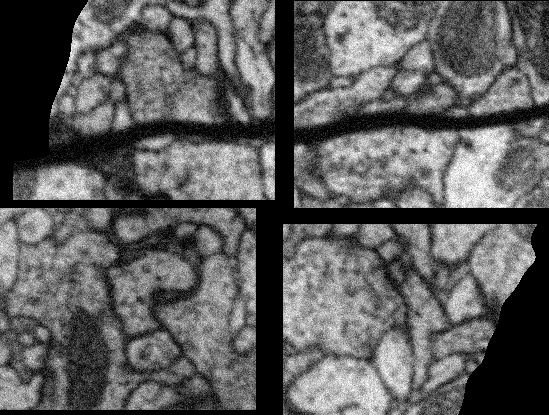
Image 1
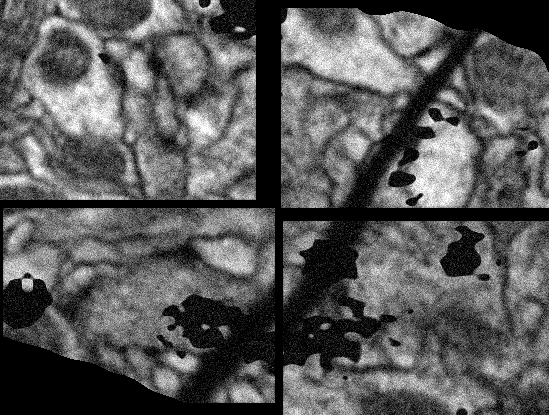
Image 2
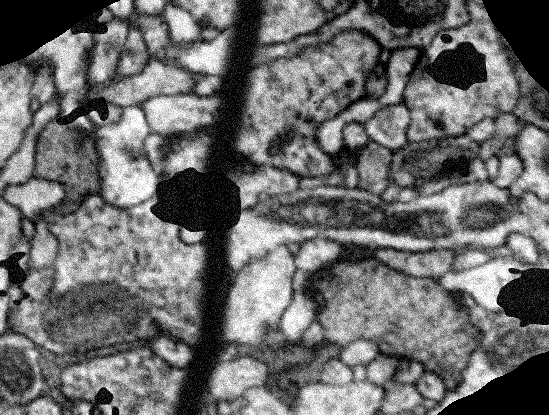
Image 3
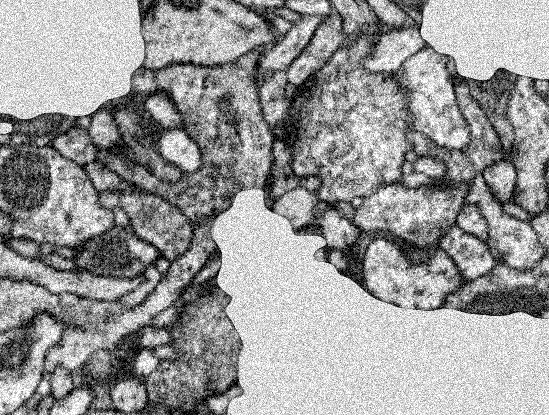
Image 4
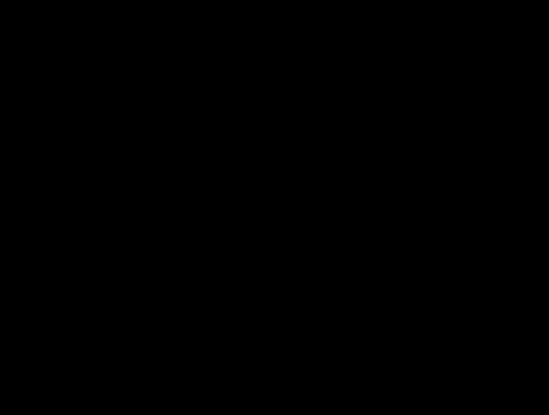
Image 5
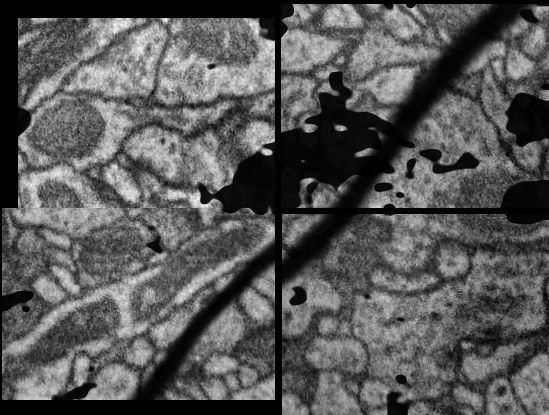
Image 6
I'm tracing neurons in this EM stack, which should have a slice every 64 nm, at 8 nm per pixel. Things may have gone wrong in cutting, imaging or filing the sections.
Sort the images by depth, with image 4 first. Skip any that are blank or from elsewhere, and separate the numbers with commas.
4, 1, 2, 6, 3

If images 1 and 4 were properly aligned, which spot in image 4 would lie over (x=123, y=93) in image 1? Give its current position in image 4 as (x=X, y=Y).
(x=206, y=406)

